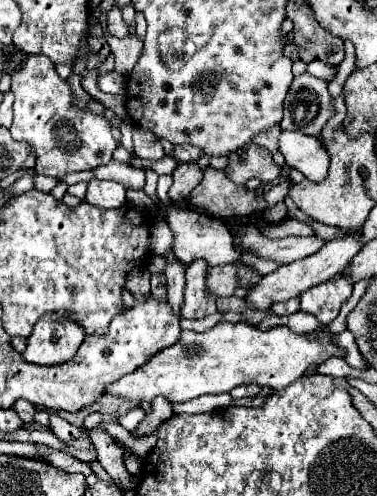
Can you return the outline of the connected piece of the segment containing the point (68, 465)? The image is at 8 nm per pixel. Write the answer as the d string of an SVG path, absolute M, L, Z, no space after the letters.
M38 443L38 453L42 453L46 463L50 463L52 467L62 469L66 473L82 473L84 477L88 477L92 473L92 469L84 461L78 461L76 457L72 457L72 455L64 453L64 451L54 451L54 449Z

